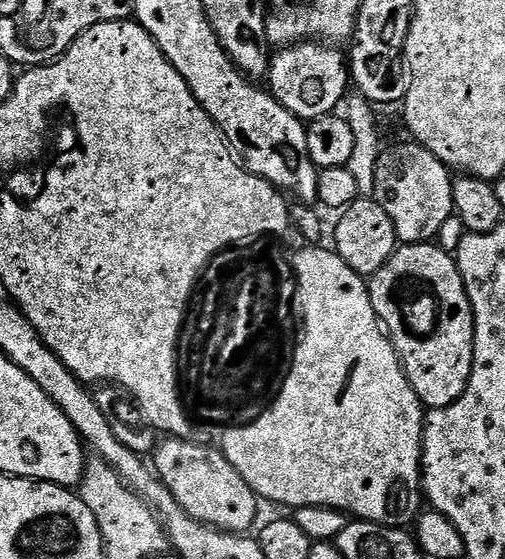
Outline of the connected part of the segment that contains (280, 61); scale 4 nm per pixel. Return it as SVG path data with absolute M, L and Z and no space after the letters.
M328 42L314 43L318 44L292 44L280 53L275 53L266 77L272 97L283 108L290 110L290 114L305 122L333 115L345 103L350 92L345 53L339 52L336 49L339 47Z

